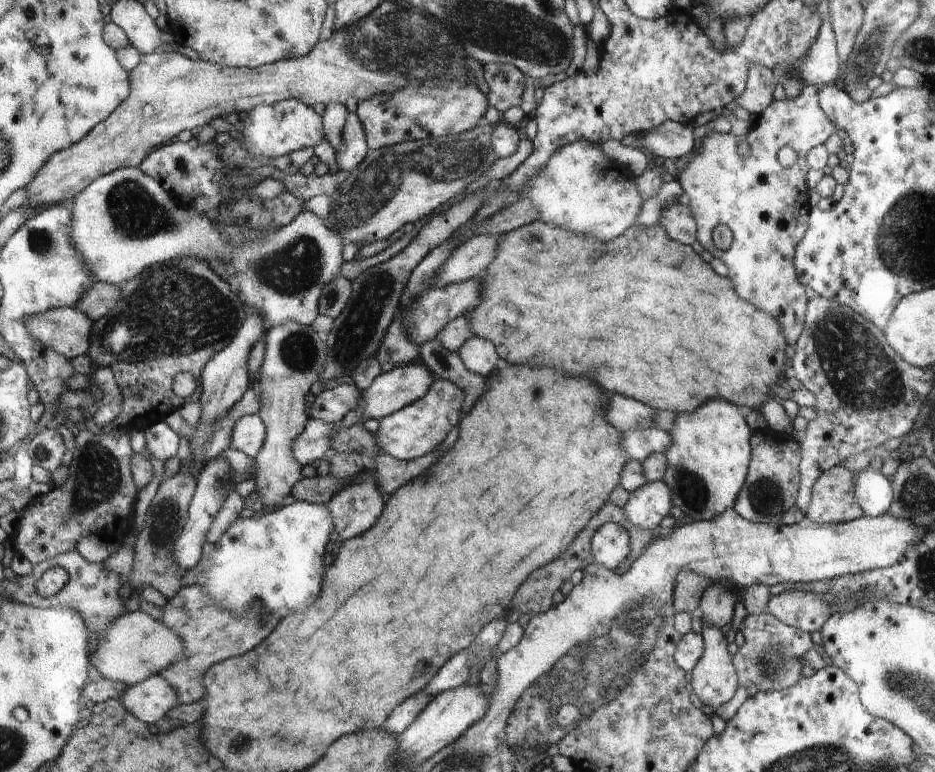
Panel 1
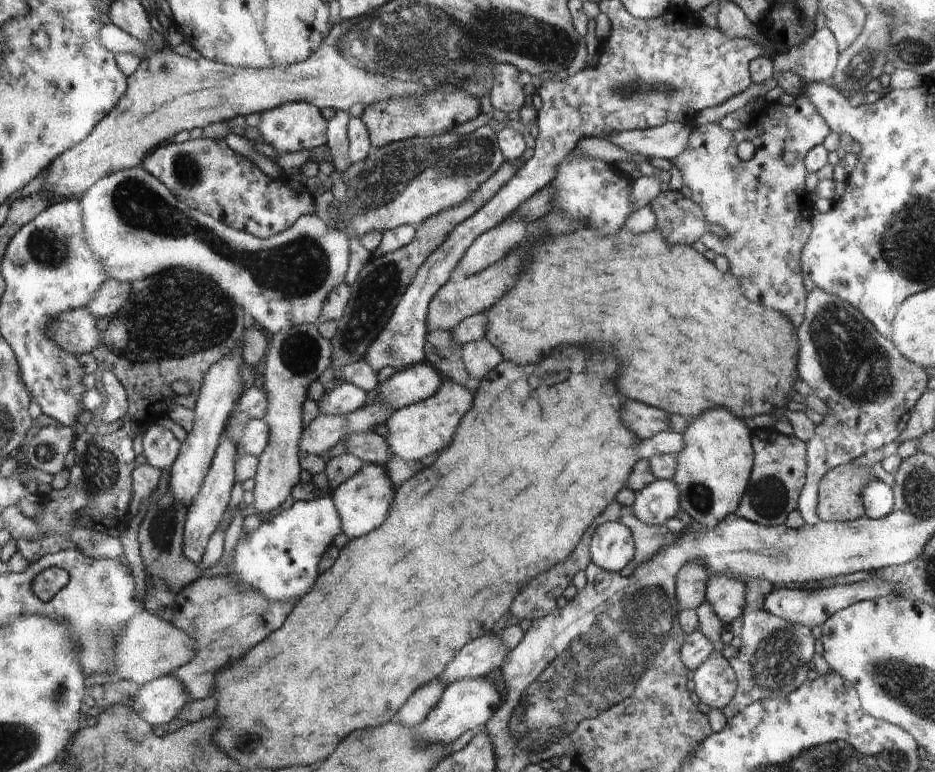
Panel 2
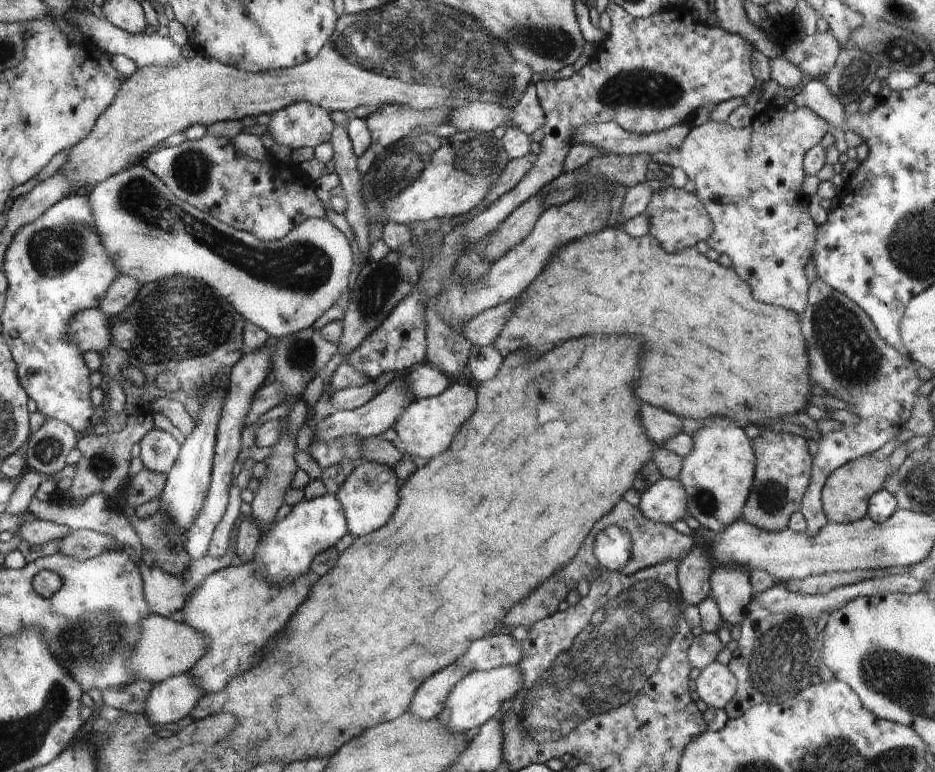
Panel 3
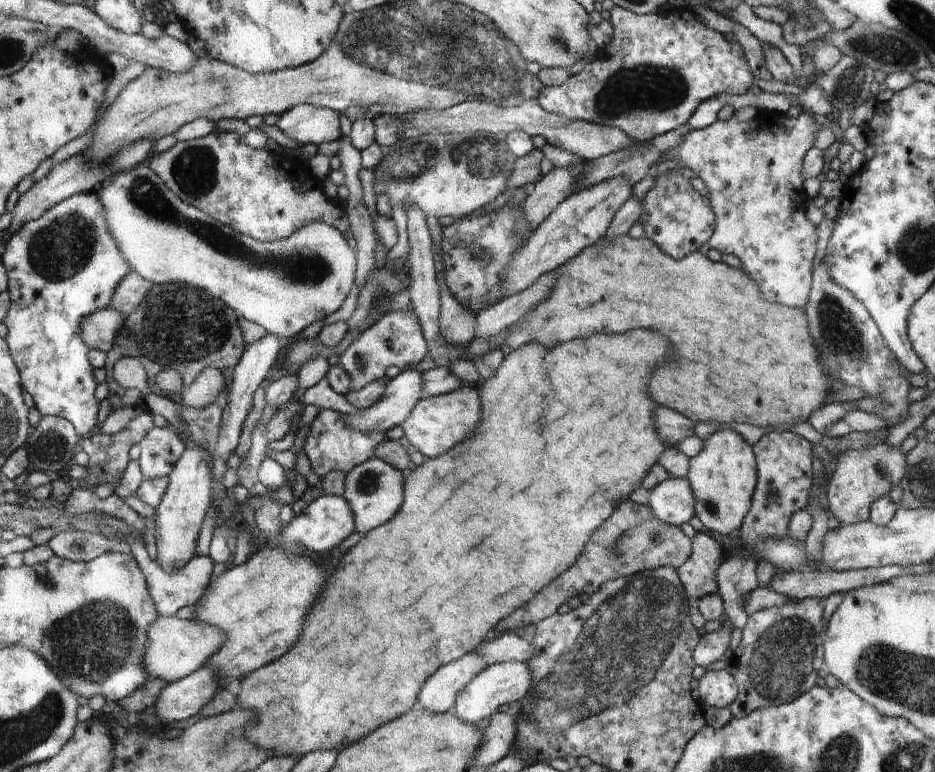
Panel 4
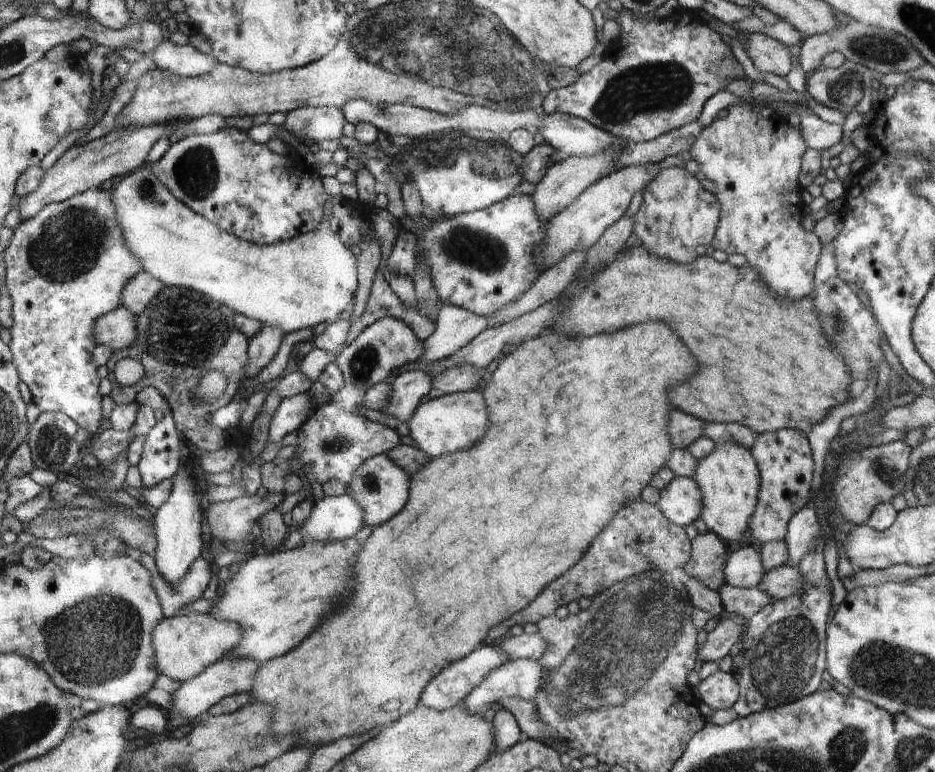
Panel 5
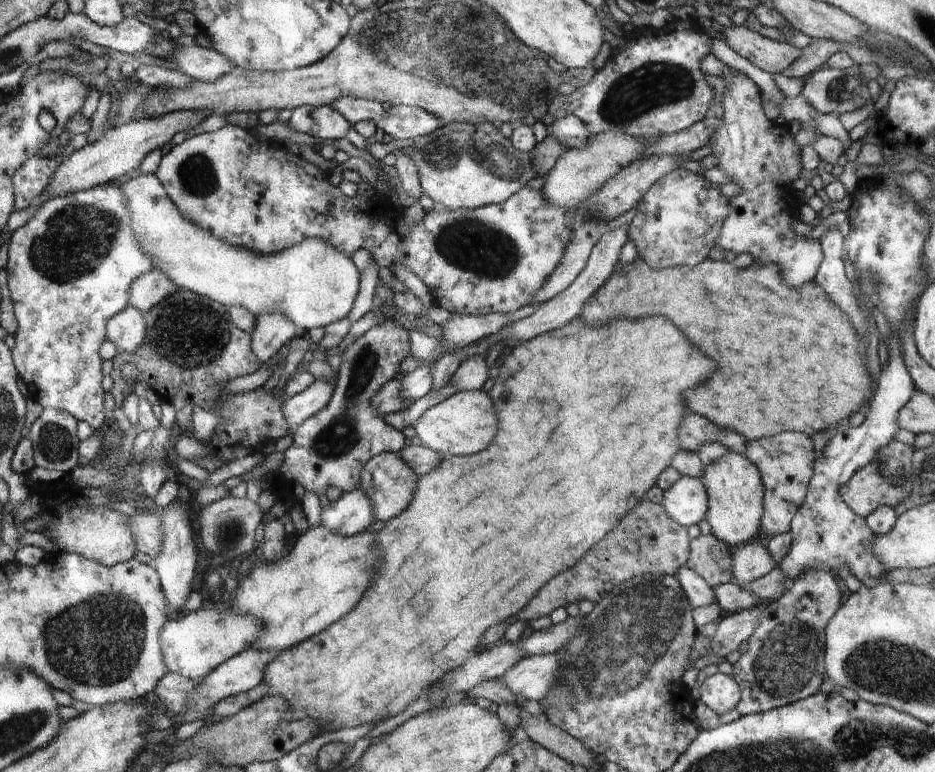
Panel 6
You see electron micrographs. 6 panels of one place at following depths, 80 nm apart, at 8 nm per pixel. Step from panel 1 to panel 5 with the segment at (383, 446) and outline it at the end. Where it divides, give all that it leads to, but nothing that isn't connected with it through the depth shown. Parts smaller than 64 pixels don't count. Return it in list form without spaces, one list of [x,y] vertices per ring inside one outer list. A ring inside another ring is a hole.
[[[478,390],[450,393],[424,400],[424,404],[418,405],[410,420],[407,420],[409,435],[429,458],[448,454],[448,452],[468,450],[486,434],[486,428],[490,424],[489,410],[486,406],[484,392],[478,392]]]

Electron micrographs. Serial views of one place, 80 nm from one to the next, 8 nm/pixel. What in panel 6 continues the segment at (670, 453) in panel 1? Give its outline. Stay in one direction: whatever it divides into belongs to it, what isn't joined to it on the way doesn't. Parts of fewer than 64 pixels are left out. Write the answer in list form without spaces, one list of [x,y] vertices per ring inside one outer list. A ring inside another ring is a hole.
[[[730,451],[719,461],[705,465],[704,476],[700,480],[704,482],[709,495],[709,510],[705,519],[718,540],[738,547],[761,538],[765,485],[757,465],[748,460],[746,455]]]

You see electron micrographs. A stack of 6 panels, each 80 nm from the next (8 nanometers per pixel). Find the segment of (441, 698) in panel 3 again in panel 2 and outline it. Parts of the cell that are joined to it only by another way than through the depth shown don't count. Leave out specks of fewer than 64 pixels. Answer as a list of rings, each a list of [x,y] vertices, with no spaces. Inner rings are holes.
[[[434,678],[432,682],[418,688],[404,707],[396,714],[394,721],[400,721],[403,725],[416,727],[427,719],[427,716],[434,710],[434,707],[441,701],[442,693],[446,688],[439,679]]]

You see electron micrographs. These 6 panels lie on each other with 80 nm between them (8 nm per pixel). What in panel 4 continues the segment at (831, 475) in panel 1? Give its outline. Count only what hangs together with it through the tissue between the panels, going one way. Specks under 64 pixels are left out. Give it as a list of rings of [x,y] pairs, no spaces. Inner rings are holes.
[[[879,443],[863,449],[848,449],[838,458],[837,468],[828,484],[827,499],[829,508],[841,524],[856,524],[869,519],[872,514],[872,504],[878,499],[890,494],[894,486],[899,486],[908,467],[908,456],[900,447],[890,446],[888,443]]]

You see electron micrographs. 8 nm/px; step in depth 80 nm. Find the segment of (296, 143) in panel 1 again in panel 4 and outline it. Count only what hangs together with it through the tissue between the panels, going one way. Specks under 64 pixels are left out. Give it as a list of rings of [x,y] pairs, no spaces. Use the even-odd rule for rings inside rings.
[[[298,105],[282,113],[276,124],[290,138],[304,144],[322,144],[340,138],[338,111],[314,105]]]

